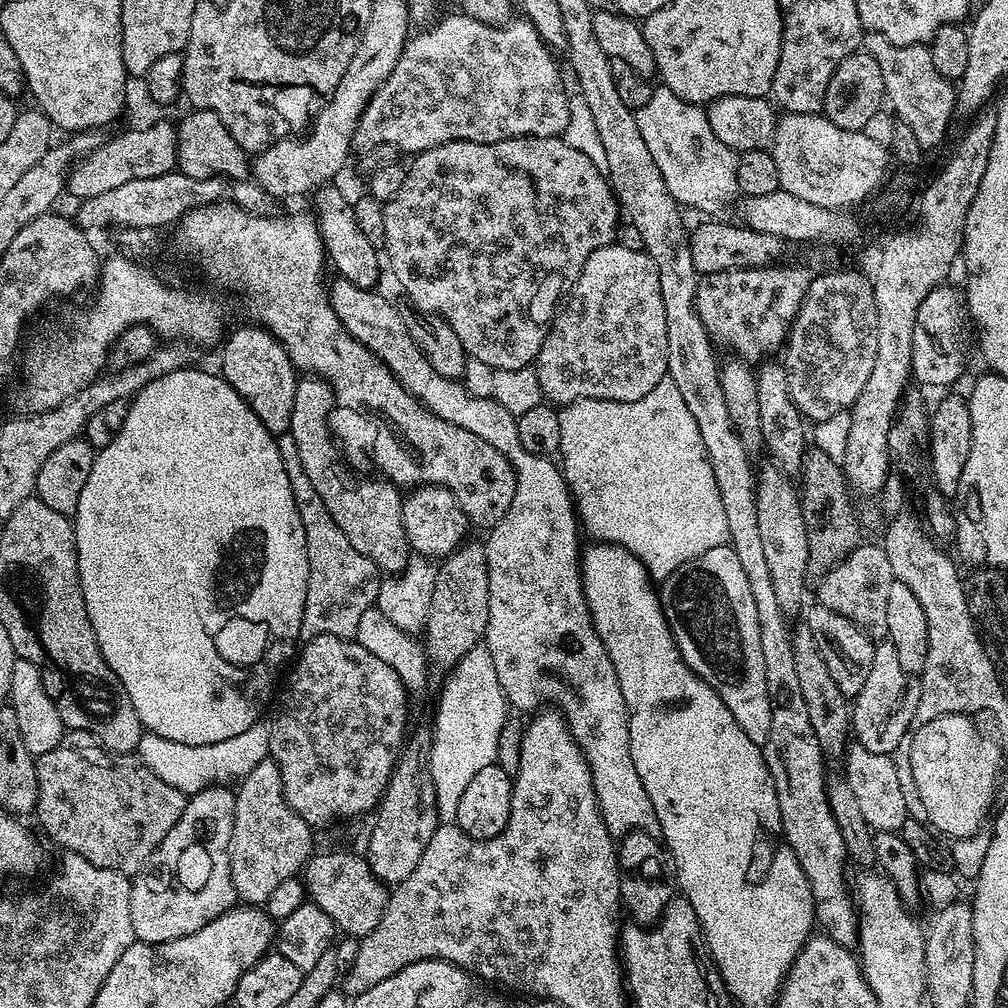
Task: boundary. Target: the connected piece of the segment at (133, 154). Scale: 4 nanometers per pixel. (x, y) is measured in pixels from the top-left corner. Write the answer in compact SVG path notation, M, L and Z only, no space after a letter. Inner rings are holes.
M161 122L148 130L128 128L123 131L113 140L105 139L95 150L85 152L73 163L66 181L69 193L72 191L76 198L85 200L94 194L106 194L106 190L115 190L126 182L134 182L134 178L154 178L177 167L177 129L172 124Z

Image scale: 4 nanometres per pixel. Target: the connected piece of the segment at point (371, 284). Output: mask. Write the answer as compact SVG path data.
M336 186L317 188L314 193L314 199L316 199L314 215L316 225L320 228L320 237L324 242L327 259L330 261L331 267L332 264L336 267L335 275L339 279L354 282L354 286L359 288L375 289L376 283L380 280L381 253L378 251L377 245L372 244L370 238L366 238L366 234L362 234L362 229L358 227L352 209L353 201L344 197L342 189L332 187Z

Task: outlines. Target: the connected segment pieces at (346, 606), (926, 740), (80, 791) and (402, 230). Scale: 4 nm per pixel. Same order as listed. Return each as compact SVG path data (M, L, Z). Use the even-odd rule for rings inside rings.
M277 435L276 445L282 466L286 466L286 478L290 478L290 490L294 494L294 506L298 506L298 518L302 518L302 530L306 530L308 564L314 564L314 568L310 568L314 570L314 578L308 578L310 594L306 594L302 620L306 620L306 626L312 626L314 630L320 630L320 626L332 626L332 630L349 634L350 630L356 632L362 614L366 614L368 609L362 608L362 596L356 592L362 584L356 584L356 580L372 576L374 562L370 562L366 554L358 554L358 550L346 542L346 534L338 530L334 518L330 518L322 498L318 498L318 490L314 490L310 478L306 478L306 470L302 470L302 458L298 458L298 446L294 446L292 435ZM320 606L328 606L328 620L320 620Z
M968 714L939 716L919 725L911 733L907 745L910 770L914 774L914 795L920 799L920 804L928 815L927 823L944 838L964 840L967 836L974 835L985 827L984 819L987 818L988 811L989 816L993 811L992 799L996 796L996 783L1000 780L1001 745L991 735L983 736L972 720L975 719Z
M65 731L60 745L54 750L42 754L36 760L36 777L38 778L38 802L34 816L35 819L40 819L45 834L54 843L61 844L61 849L86 858L86 862L94 862L94 866L102 866L106 870L118 870L125 874L135 874L141 871L144 865L151 860L152 855L158 850L162 838L166 838L166 834L170 834L174 822L178 822L178 818L182 818L182 810L186 803L185 793L179 792L174 786L170 786L170 782L162 782L162 778L158 778L158 774L154 774L154 770L150 770L150 766L142 763L139 756L126 752L109 752L107 748L97 744L96 739L89 732Z
M515 136L509 140L489 144L451 140L439 144L437 148L427 148L413 160L416 161L413 162L412 168L410 164L407 169L402 190L398 190L398 194L394 194L394 198L384 204L386 238L382 248L386 253L387 267L388 264L392 267L397 282L412 299L412 308L421 308L421 313L431 314L448 322L455 334L458 334L458 339L469 357L484 362L495 370L522 370L529 367L540 353L542 342L565 295L566 285L580 275L582 266L586 266L586 258L590 258L594 250L605 248L616 239L616 230L622 220L622 209L612 185L608 183L607 175L599 172L594 162L586 158L586 154L574 150L574 146L567 144L560 136Z

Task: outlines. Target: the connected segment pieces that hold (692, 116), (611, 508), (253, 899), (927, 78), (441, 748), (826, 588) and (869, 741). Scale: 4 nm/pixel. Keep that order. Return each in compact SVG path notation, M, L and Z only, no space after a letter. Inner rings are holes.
M658 86L653 89L646 105L637 109L636 121L654 164L678 204L712 214L722 211L735 195L739 195L739 152L714 136L706 113L701 107L688 104L673 91Z
M664 376L650 394L638 398L634 402L614 402L613 400L576 400L572 404L565 404L559 409L560 425L562 426L562 442L558 453L559 459L564 459L562 471L564 480L568 483L571 495L578 501L578 516L581 521L588 523L588 528L593 532L597 541L606 544L616 544L619 548L625 548L643 562L648 569L648 575L653 581L662 582L678 566L698 558L698 554L706 554L706 550L714 550L718 546L729 543L728 527L726 526L726 510L722 510L722 498L718 482L714 476L712 463L702 442L702 434L698 432L698 422L694 422L694 414L690 414L685 399L674 386L669 376Z
M271 758L258 762L235 789L234 826L230 838L231 889L241 901L260 906L292 875L299 873L313 855L313 825L308 824L286 802L282 774Z
M868 32L862 41L863 51L868 52L882 70L884 95L891 111L910 130L922 146L940 144L948 132L948 123L954 120L956 90L953 81L942 78L934 70L932 49L928 44L898 46L877 32Z
M481 642L450 672L440 692L440 705L436 708L436 725L431 725L432 749L428 758L428 774L437 796L437 818L440 824L450 824L458 814L458 802L466 785L478 770L496 763L498 734L510 715L510 705L494 671L494 658L490 658L488 645Z
M861 543L859 548L835 564L822 577L815 589L815 599L834 614L842 614L842 618L850 618L862 631L868 633L873 641L880 642L888 635L886 630L886 597L890 591L894 577L890 570L890 558L886 558L883 547L879 543Z
M887 642L877 643L870 678L866 678L866 686L862 686L850 708L855 743L866 746L866 750L874 750L874 754L886 756L895 753L913 727L919 697L919 683L902 670L894 646Z

